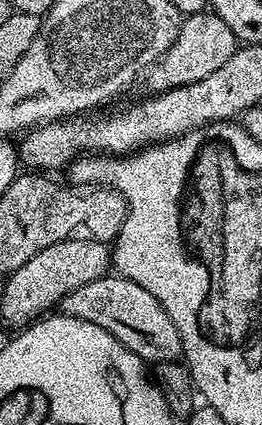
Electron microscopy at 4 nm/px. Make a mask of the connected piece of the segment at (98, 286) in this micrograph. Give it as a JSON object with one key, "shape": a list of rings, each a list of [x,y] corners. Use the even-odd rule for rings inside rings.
{"shape":[[[108,276],[93,280],[81,288],[73,288],[73,292],[63,297],[61,310],[71,318],[89,320],[89,324],[105,328],[144,363],[173,362],[183,358],[183,341],[169,312],[165,312],[157,296],[145,292],[141,284],[133,284],[133,280],[128,278]]]}

